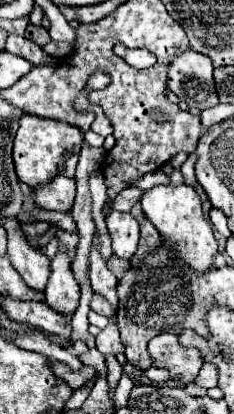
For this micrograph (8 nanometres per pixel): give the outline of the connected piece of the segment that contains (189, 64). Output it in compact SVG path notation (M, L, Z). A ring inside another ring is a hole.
M186 49L168 67L168 89L190 107L206 109L218 103L212 79L212 63L194 49Z

